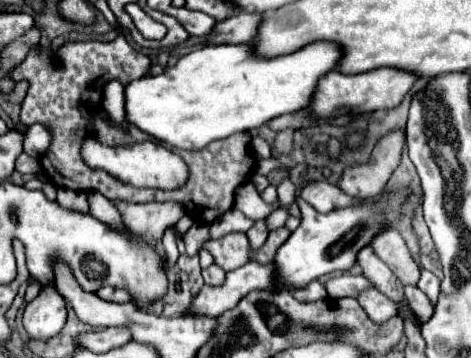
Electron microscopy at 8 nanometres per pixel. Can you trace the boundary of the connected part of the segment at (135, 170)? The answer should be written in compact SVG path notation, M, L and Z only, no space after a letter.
M87 140L81 149L81 156L91 168L103 168L105 172L113 174L121 182L127 182L137 188L157 188L157 190L175 190L183 186L189 178L189 168L185 162L167 150L161 144L155 142L137 142L137 144L125 144L125 146L103 146L101 142Z

